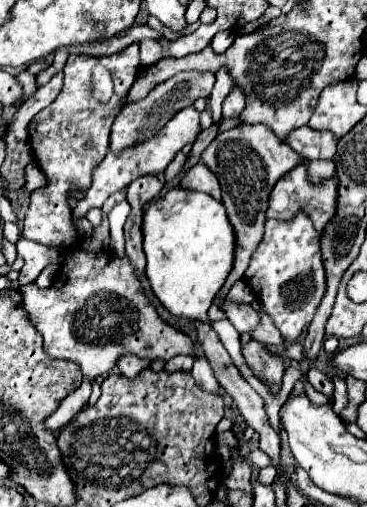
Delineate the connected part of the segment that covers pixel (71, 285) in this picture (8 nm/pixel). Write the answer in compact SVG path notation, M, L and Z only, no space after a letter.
M72 249L62 263L62 273L54 279L50 287L40 289L34 283L30 283L30 285L22 285L20 293L22 293L22 303L30 323L44 339L44 351L52 359L68 359L78 363L84 379L96 379L98 375L112 371L118 359L124 357L126 353L132 353L150 361L162 359L164 363L176 355L196 357L194 341L182 331L164 323L158 317L154 305L146 299L146 295L140 291L138 285L140 281L136 279L136 273L128 257L116 257L110 251L86 255L82 249Z

